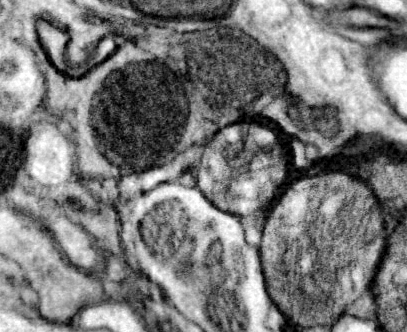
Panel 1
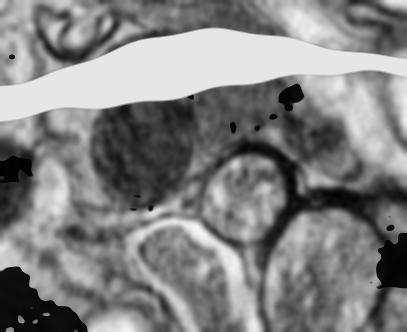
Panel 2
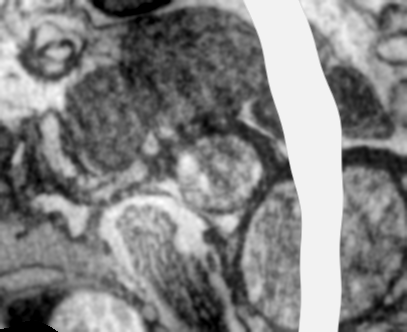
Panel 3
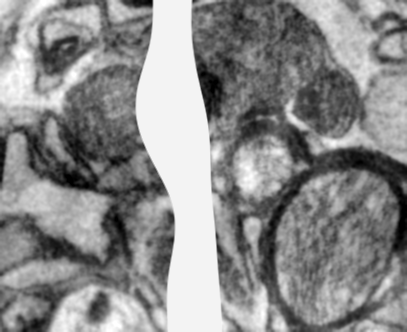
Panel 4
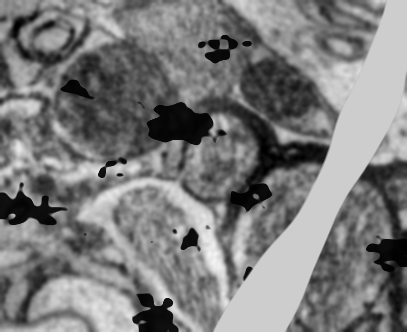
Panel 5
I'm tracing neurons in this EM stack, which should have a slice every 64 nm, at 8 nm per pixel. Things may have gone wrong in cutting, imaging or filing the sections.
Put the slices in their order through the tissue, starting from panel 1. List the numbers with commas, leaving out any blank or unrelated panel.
1, 2, 5, 3, 4

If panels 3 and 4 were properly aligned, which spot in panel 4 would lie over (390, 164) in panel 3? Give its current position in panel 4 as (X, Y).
(382, 167)

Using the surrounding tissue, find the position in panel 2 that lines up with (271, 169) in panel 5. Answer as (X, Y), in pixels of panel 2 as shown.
(297, 211)

